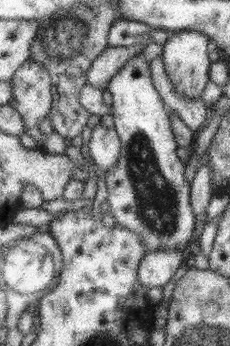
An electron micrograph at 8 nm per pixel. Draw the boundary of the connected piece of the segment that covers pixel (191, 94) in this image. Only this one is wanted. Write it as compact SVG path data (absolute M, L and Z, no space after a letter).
M178 30L170 33L163 44L161 56L166 76L168 76L167 80L176 95L188 98L188 100L201 98L205 85L209 82L208 52L211 47L209 38L204 36L202 32Z

